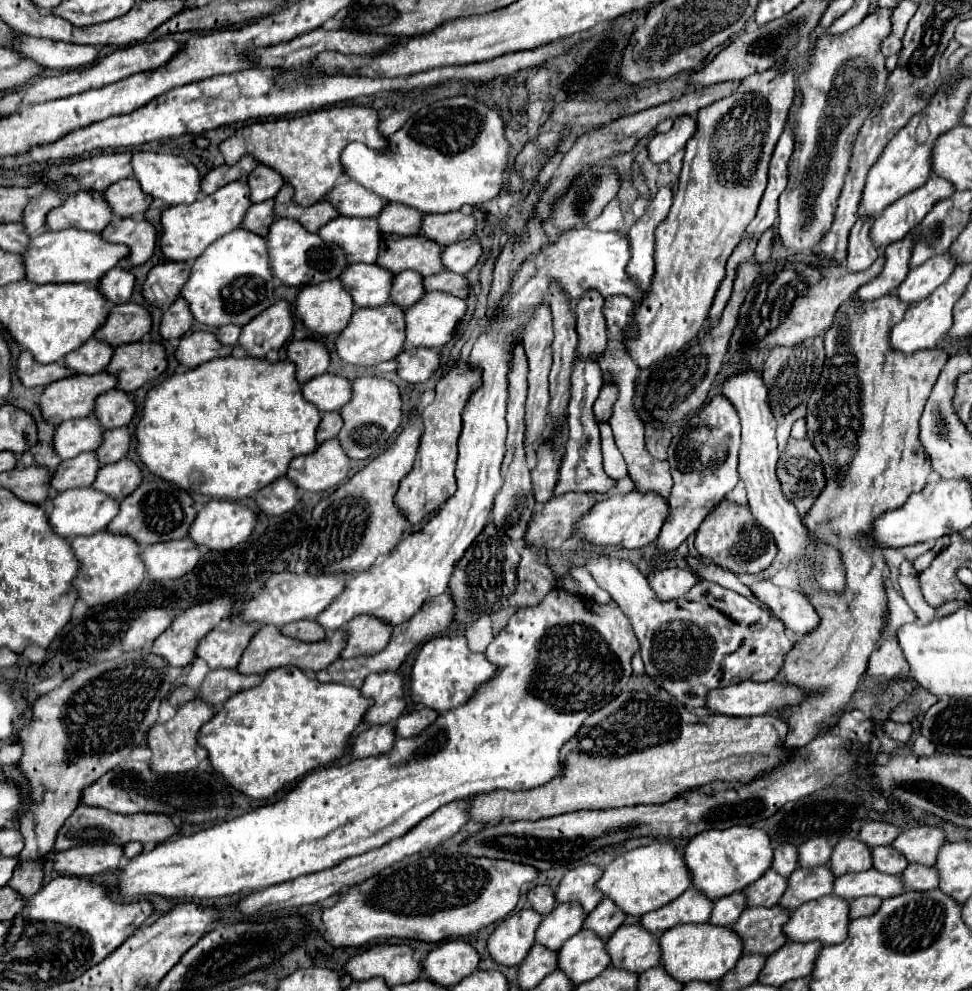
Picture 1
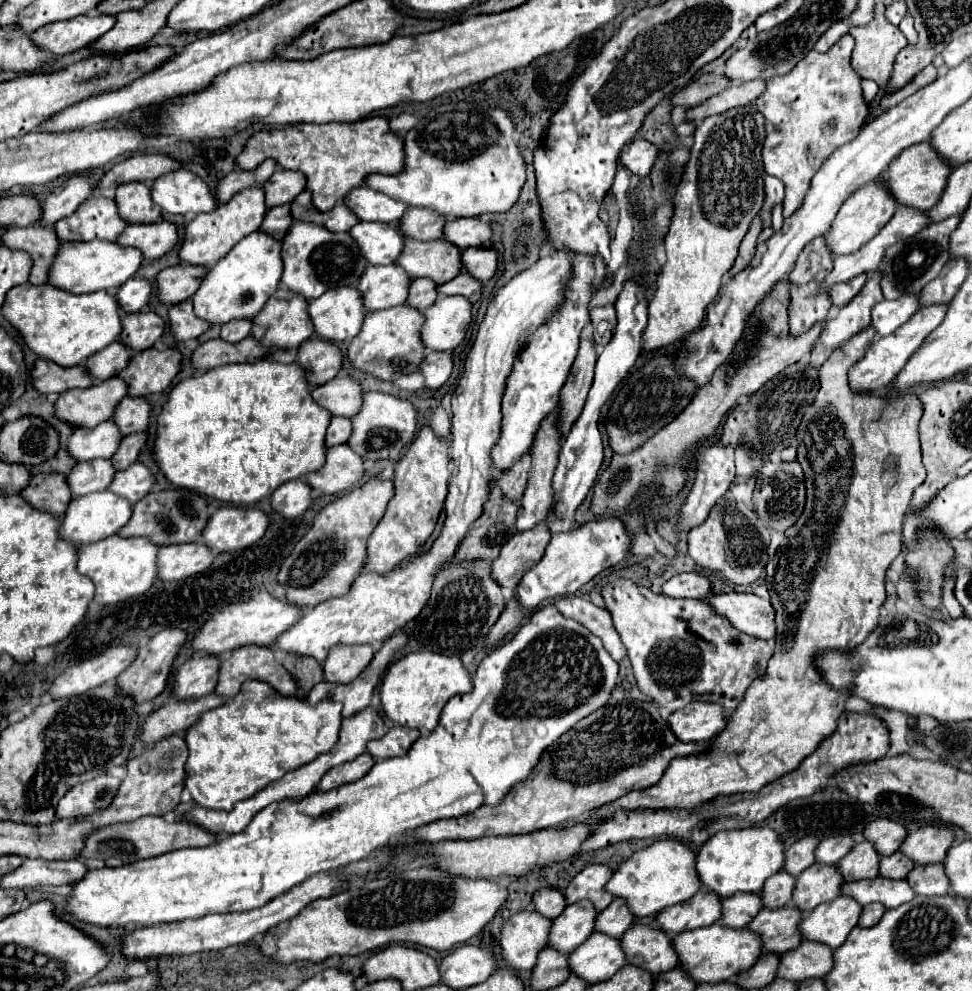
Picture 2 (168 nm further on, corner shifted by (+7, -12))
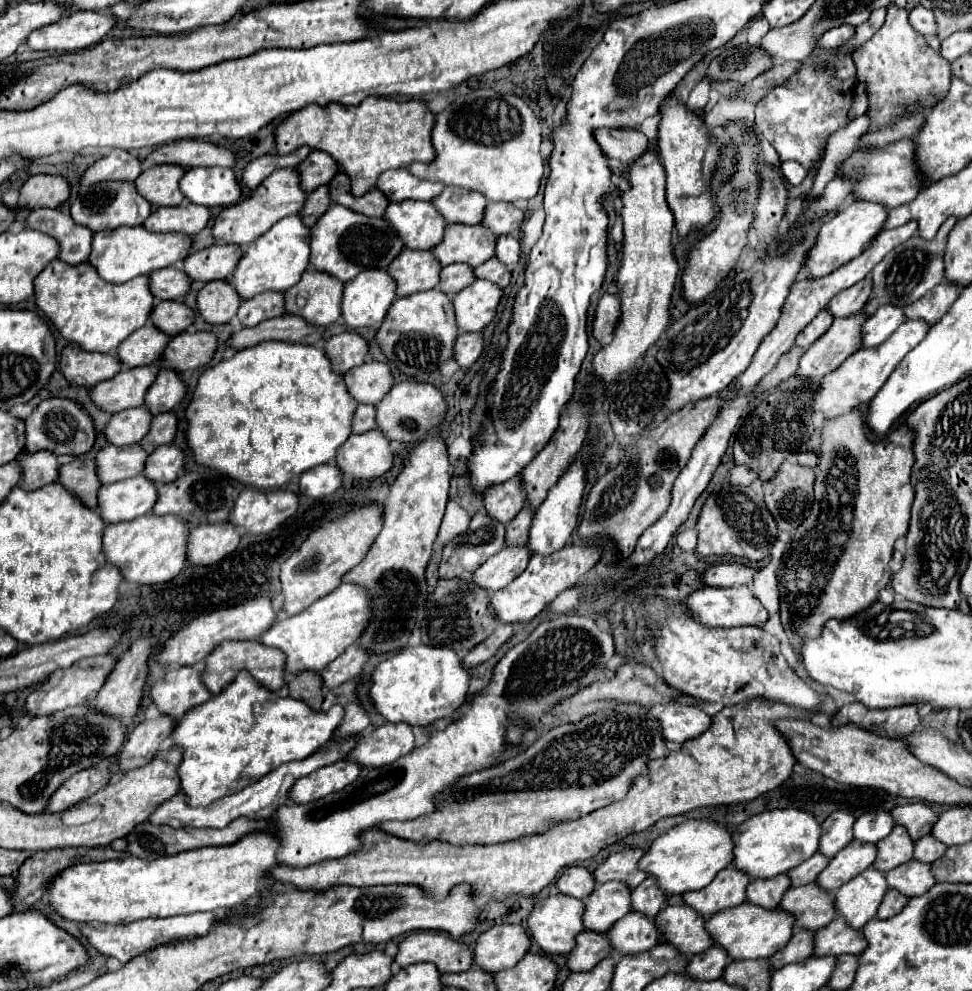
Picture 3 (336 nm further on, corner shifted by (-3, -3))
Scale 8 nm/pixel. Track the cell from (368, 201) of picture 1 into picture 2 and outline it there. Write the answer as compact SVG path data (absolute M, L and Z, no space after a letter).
M366 186L354 188L344 202L360 220L398 222L406 212L406 204L398 204L398 200L390 200L382 196L382 192L374 192Z

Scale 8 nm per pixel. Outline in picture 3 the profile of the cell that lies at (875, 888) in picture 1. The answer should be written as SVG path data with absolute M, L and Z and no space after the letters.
M914 859L886 871L884 877L888 881L888 889L896 889L906 897L924 895L936 883L930 873L930 865L924 865Z

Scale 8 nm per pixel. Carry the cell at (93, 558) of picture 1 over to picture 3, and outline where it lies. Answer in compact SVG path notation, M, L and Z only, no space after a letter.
M152 513L132 519L128 523L116 523L116 527L104 529L102 549L106 555L106 561L112 565L120 565L120 573L124 581L136 581L142 585L154 585L164 583L176 577L184 563L186 563L186 535L188 535L188 523L180 523L180 519L166 515L156 517Z

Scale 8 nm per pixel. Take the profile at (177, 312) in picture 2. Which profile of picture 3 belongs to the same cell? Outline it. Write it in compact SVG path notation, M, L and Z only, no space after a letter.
M210 281L198 291L196 305L206 323L228 323L236 315L240 299L226 281Z

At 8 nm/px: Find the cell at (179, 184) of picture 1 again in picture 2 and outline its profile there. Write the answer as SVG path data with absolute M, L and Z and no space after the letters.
M184 168L156 178L152 182L152 200L162 206L164 212L182 216L196 216L216 208L210 186L198 174Z

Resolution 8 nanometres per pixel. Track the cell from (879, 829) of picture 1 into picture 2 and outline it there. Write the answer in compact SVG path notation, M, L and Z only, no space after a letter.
M878 818L870 822L864 830L864 838L874 842L876 850L884 856L894 854L902 846L906 834L908 834L906 828L900 822L894 822L890 818Z

